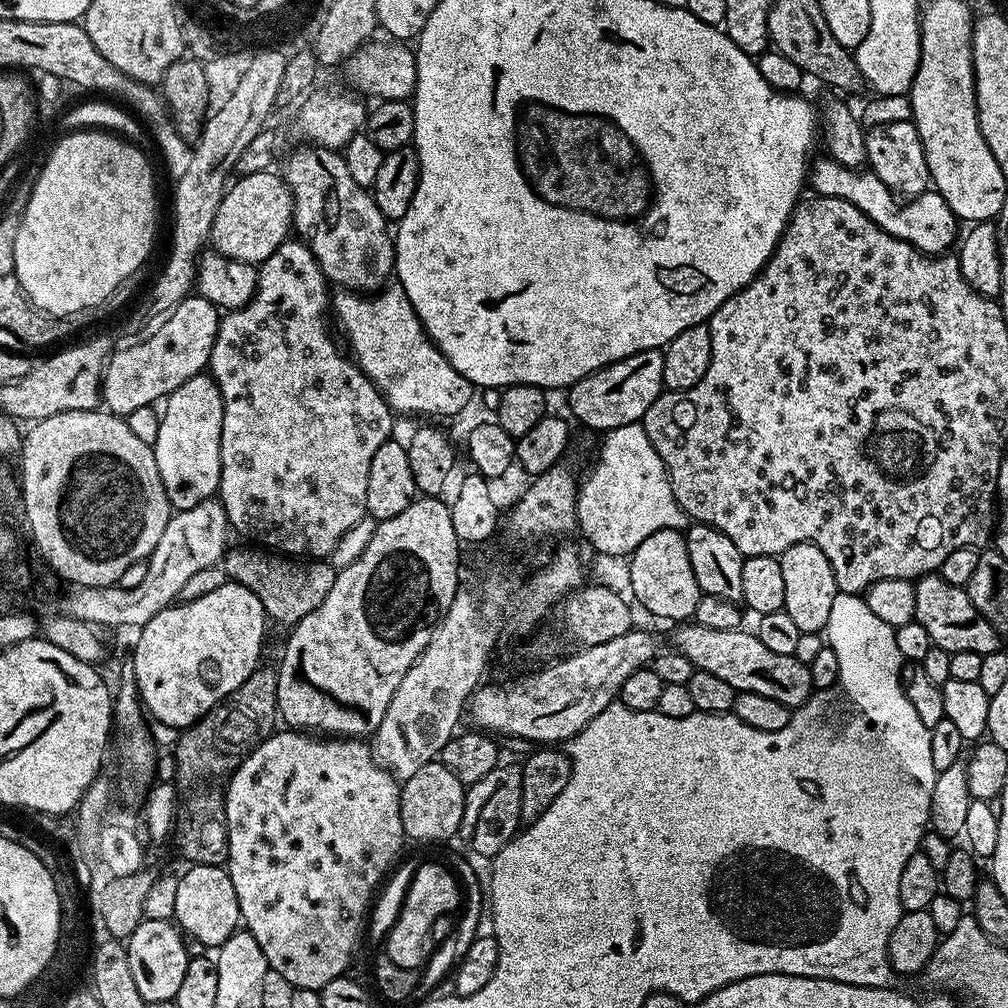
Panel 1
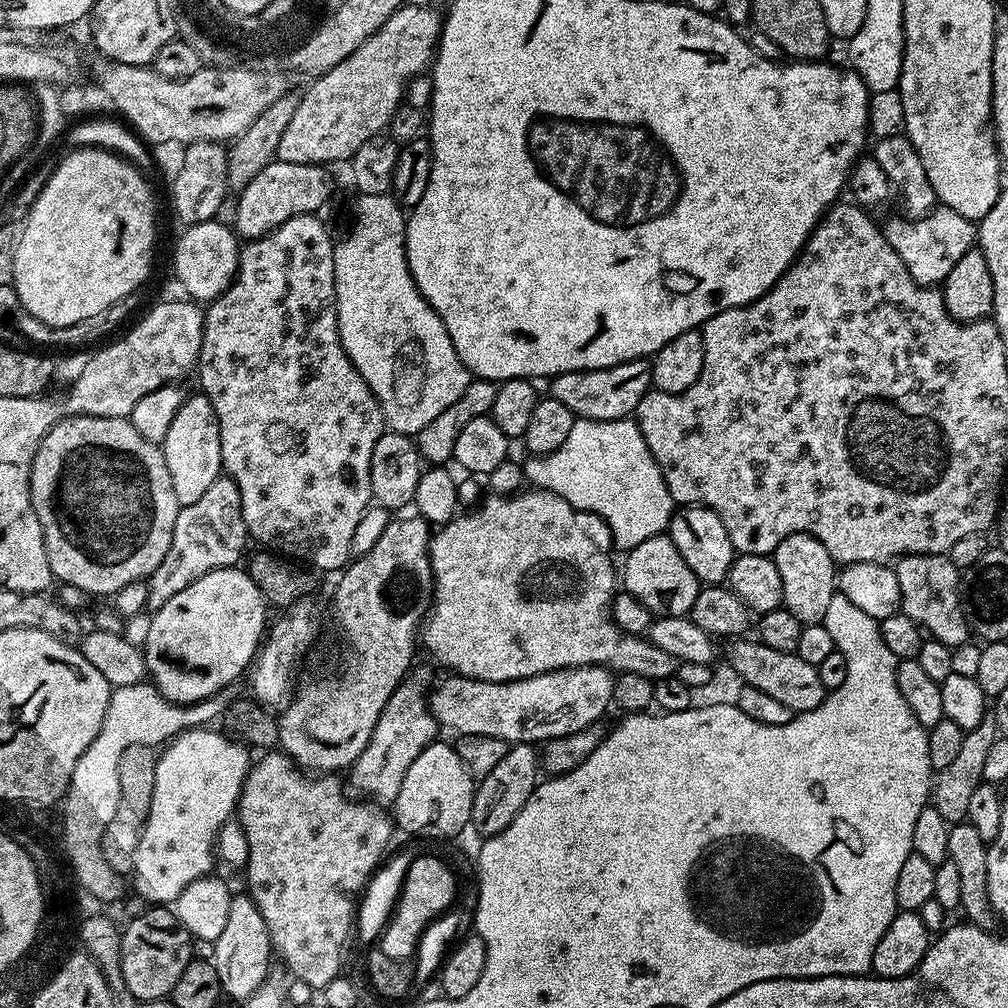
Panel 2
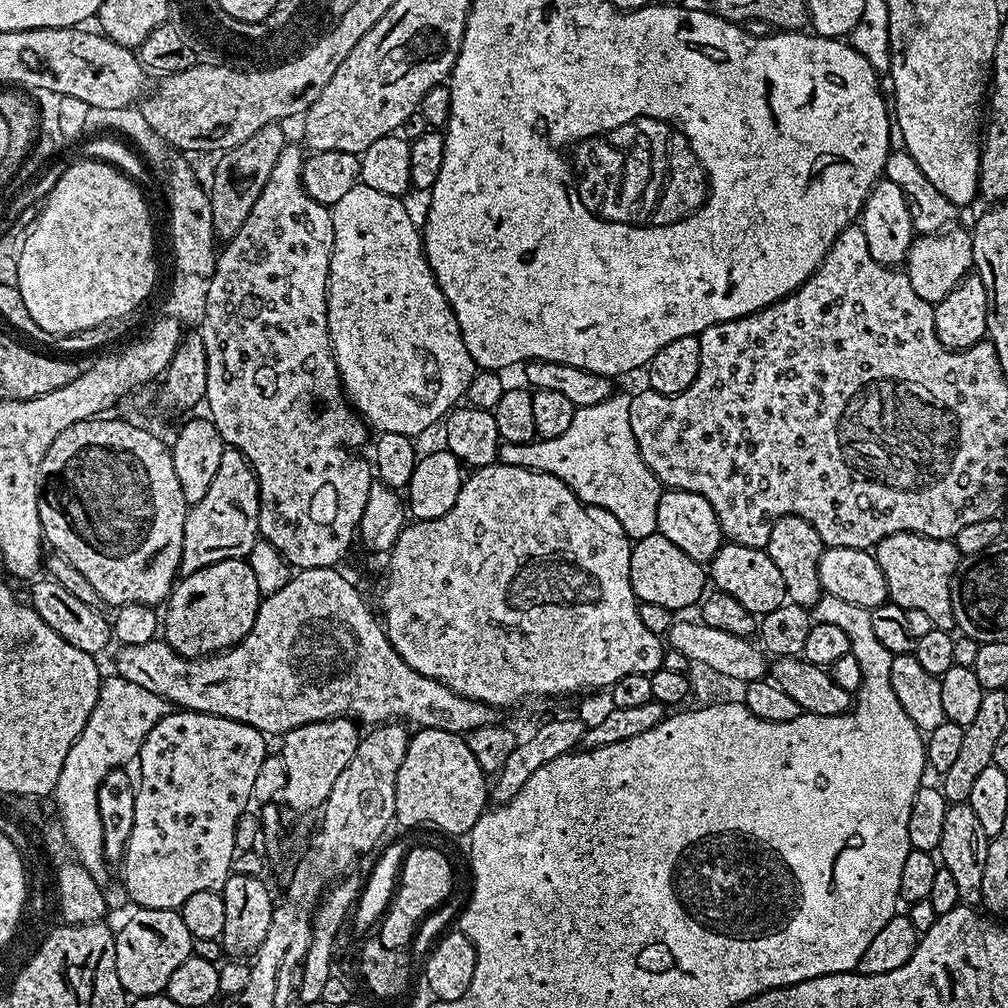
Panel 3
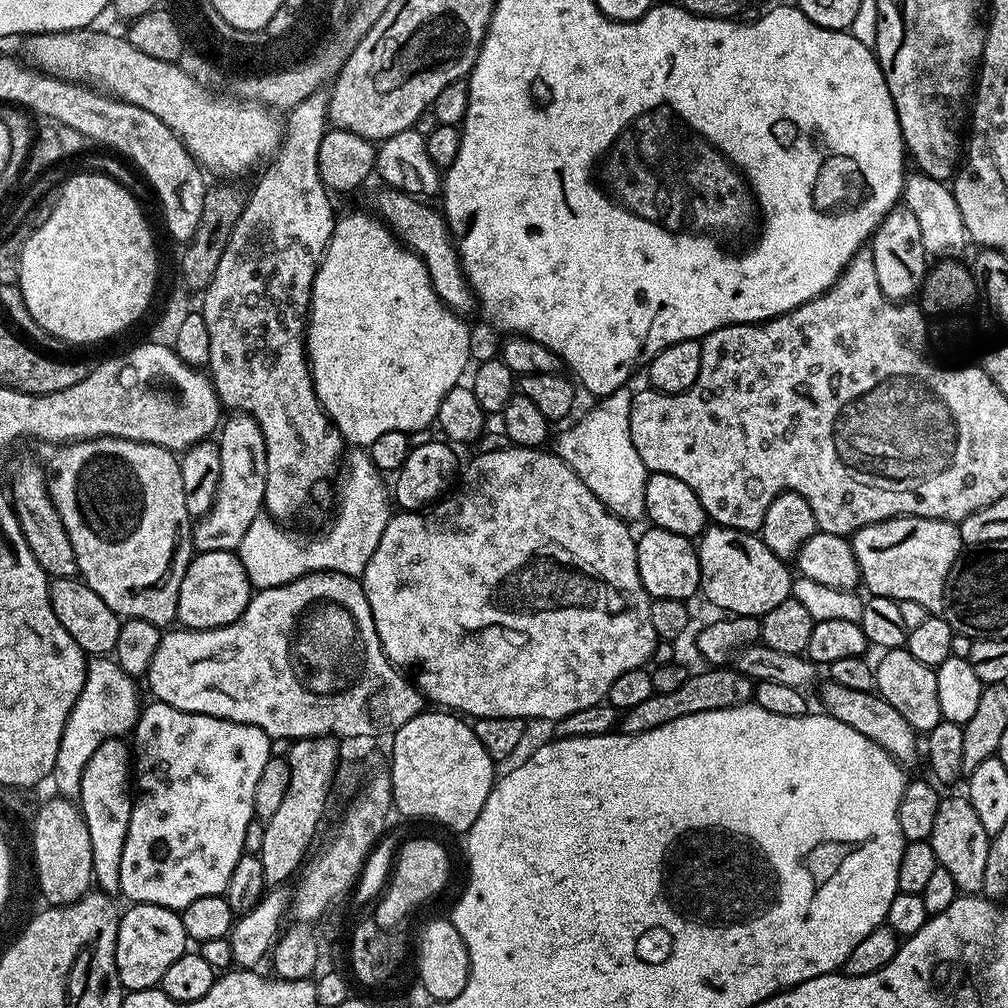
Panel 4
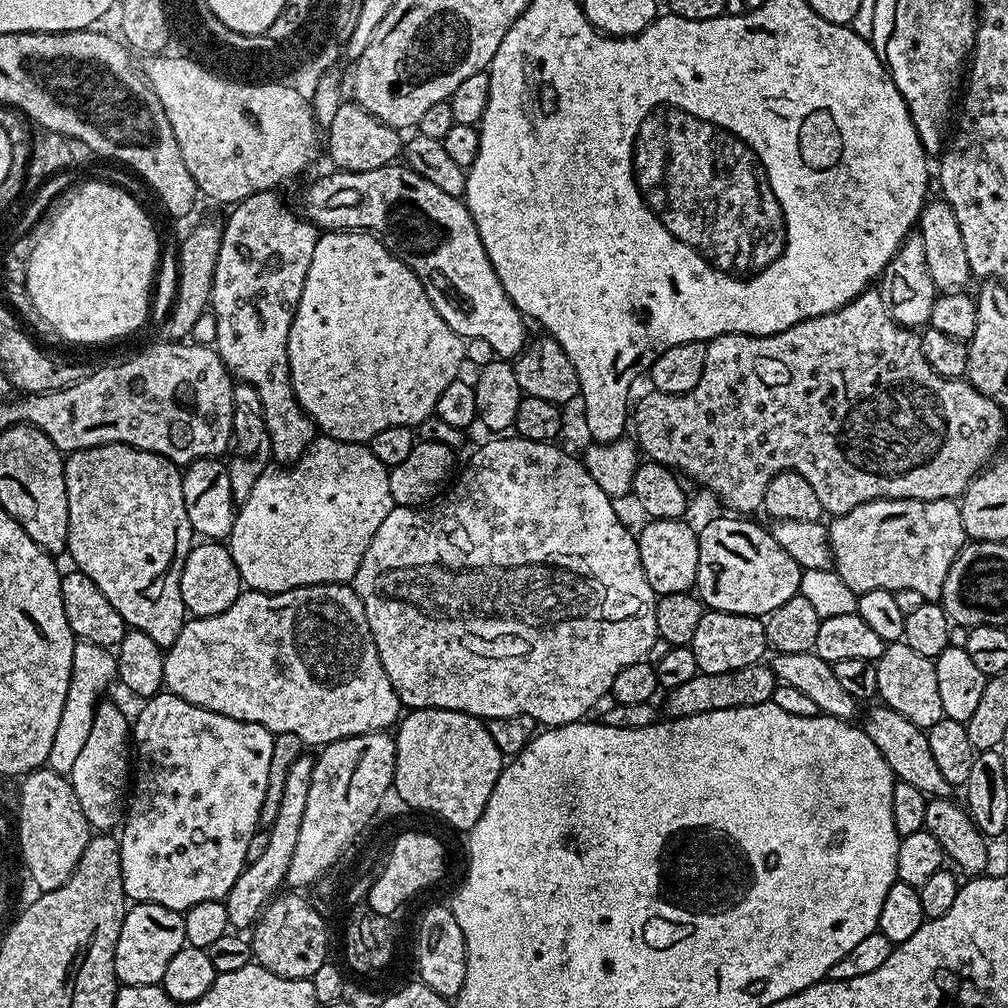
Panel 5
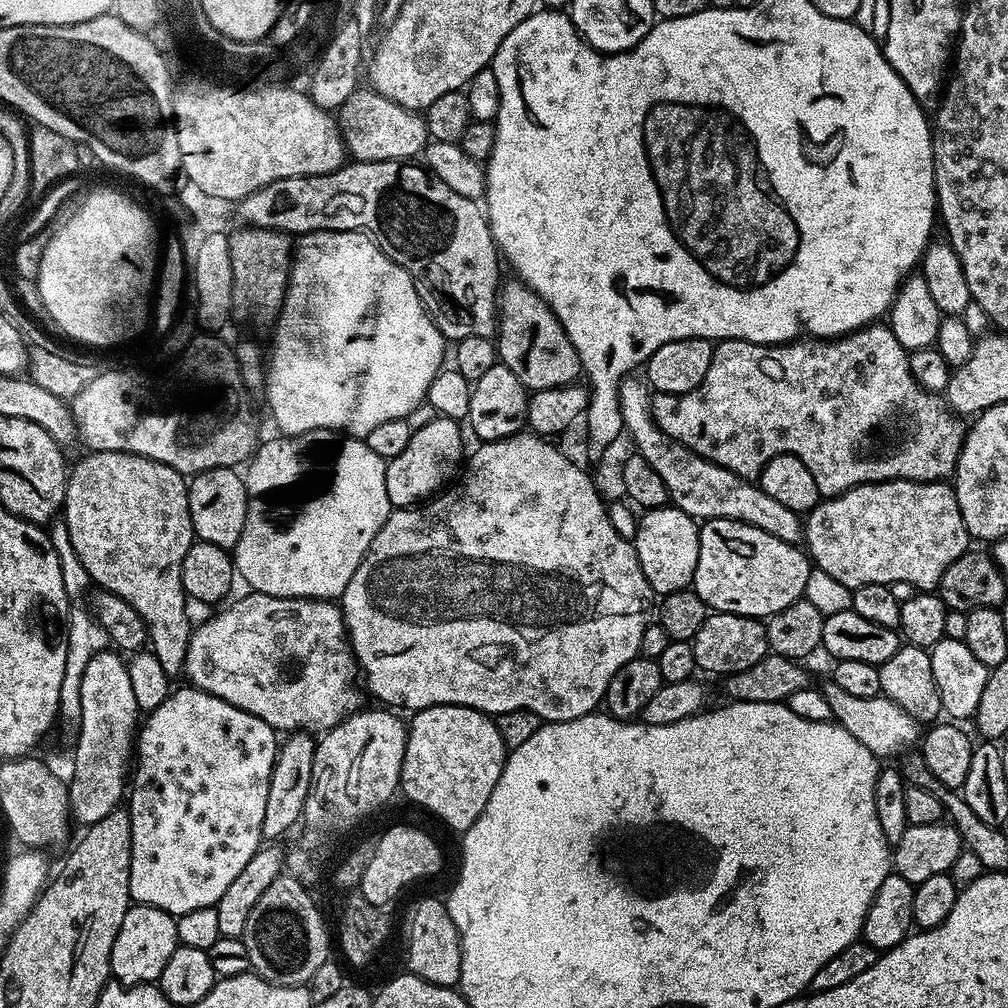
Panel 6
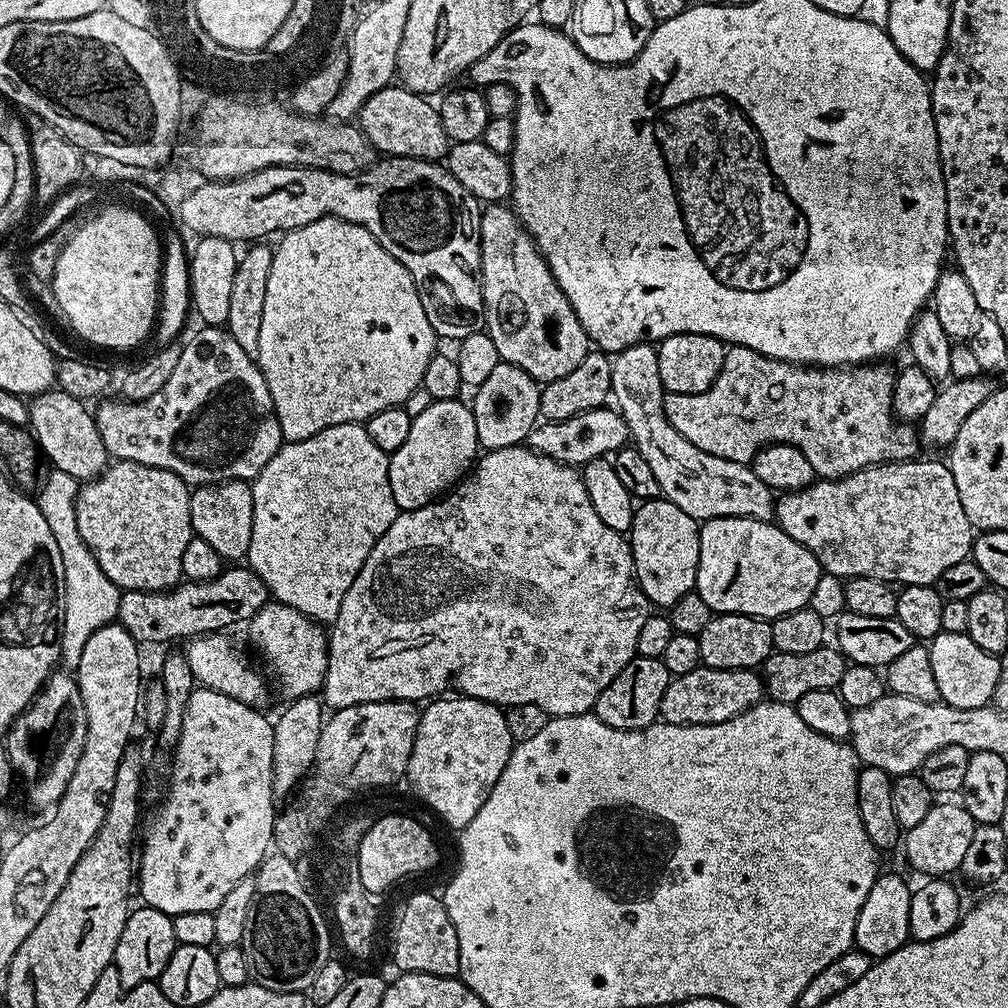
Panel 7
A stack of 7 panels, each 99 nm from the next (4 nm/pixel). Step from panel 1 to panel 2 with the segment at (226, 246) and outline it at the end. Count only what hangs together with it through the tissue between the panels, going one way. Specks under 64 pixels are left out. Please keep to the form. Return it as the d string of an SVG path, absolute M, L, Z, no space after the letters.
M274 159L255 174L253 180L235 197L235 231L244 238L265 236L291 216L319 213L319 208L332 196L332 176L328 172L331 171L318 164L295 164Z

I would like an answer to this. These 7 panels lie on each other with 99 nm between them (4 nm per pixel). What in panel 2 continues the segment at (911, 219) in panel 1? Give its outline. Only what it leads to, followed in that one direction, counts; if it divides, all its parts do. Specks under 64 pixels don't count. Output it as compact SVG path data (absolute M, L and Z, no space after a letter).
M943 206L933 208L917 220L895 219L888 225L883 225L884 237L890 242L898 258L902 258L911 277L928 287L943 283L946 274L978 240L978 228L973 221L962 218L962 214Z

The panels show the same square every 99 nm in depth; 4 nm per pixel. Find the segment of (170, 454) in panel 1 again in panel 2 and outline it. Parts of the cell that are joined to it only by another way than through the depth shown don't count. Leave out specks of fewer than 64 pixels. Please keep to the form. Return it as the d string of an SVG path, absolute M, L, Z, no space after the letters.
M189 395L181 402L181 408L174 415L166 438L162 443L166 466L170 466L170 482L174 482L174 494L178 494L181 506L198 502L206 490L222 474L220 462L220 427L216 411L207 396Z

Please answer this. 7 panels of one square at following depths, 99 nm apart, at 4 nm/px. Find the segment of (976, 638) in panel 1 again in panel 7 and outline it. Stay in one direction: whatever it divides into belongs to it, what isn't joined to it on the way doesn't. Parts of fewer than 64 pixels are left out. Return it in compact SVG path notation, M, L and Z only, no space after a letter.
M920 459L895 460L889 464L872 464L869 468L852 472L849 476L840 476L836 480L820 478L813 482L809 488L803 488L797 492L783 493L776 501L775 523L779 524L786 534L790 534L790 538L794 538L794 542L806 546L810 550L810 554L814 554L814 558L819 562L821 569L829 576L878 578L879 580L895 582L900 586L906 584L935 585L939 581L940 575L949 566L958 566L958 562L971 557L974 529L970 518L966 518L966 510L962 510L962 498L958 498L958 486L954 486L954 474L948 469L947 463L943 459Z

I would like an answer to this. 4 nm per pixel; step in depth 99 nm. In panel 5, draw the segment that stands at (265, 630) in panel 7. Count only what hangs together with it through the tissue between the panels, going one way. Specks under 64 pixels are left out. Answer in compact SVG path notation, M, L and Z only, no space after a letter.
M319 584L318 586L302 586L285 592L253 592L241 591L233 604L222 614L198 616L185 619L178 638L164 654L164 688L199 708L217 712L230 718L238 718L242 722L254 722L277 734L287 732L298 734L305 745L328 745L340 739L364 735L367 732L384 732L391 729L401 719L402 705L390 678L386 678L386 670L382 666L382 658L378 658L378 650L374 646L374 638L370 634L370 624L366 622L366 610L362 606L362 598L358 598L355 587L347 584Z

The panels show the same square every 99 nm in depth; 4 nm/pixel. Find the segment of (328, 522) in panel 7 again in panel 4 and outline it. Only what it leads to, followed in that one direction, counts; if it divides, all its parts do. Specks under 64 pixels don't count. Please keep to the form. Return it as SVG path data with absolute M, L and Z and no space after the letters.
M349 451L346 468L347 464L348 473L339 477L340 501L336 504L336 517L321 536L291 532L288 529L291 527L273 520L267 514L261 514L250 522L250 530L246 530L246 538L242 538L238 555L253 589L289 584L312 572L337 572L363 577L366 562L374 558L374 550L378 550L378 542L382 542L382 530L386 530L394 508L390 503L389 485L388 488L384 485L385 477L372 465L367 451Z

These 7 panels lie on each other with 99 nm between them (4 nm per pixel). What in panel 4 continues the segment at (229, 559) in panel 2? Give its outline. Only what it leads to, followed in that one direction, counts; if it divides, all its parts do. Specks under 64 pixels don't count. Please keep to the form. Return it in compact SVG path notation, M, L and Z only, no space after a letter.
M232 414L223 421L218 432L222 470L218 478L218 494L214 506L192 525L192 547L196 552L226 550L236 552L250 522L262 514L266 494L266 442L262 430L252 416Z

